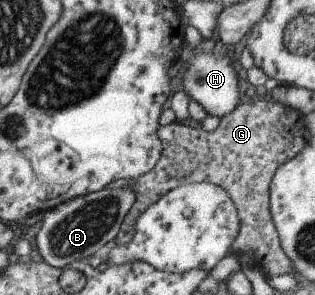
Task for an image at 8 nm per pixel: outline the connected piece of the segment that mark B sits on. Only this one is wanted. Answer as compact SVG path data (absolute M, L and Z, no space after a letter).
M133 188L101 189L59 204L44 213L37 234L39 254L47 264L61 269L93 256L107 242L115 240L133 204Z

